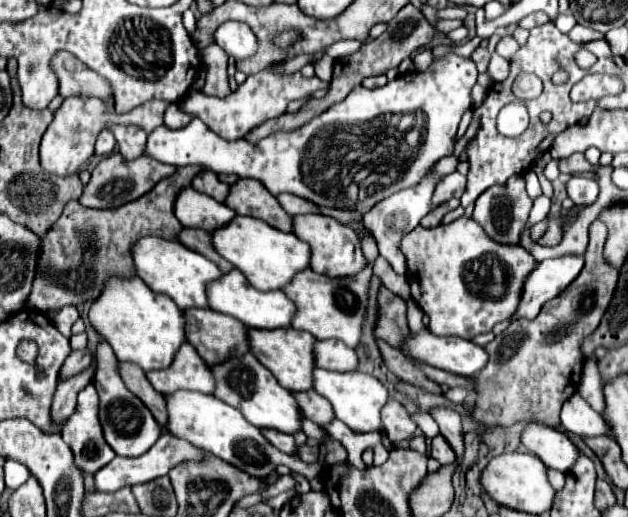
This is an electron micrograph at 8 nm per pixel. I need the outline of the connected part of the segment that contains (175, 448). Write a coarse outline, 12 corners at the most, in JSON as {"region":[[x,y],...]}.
{"region":[[162,434],[138,458],[116,456],[94,474],[98,492],[166,476],[202,452],[182,438]]}

